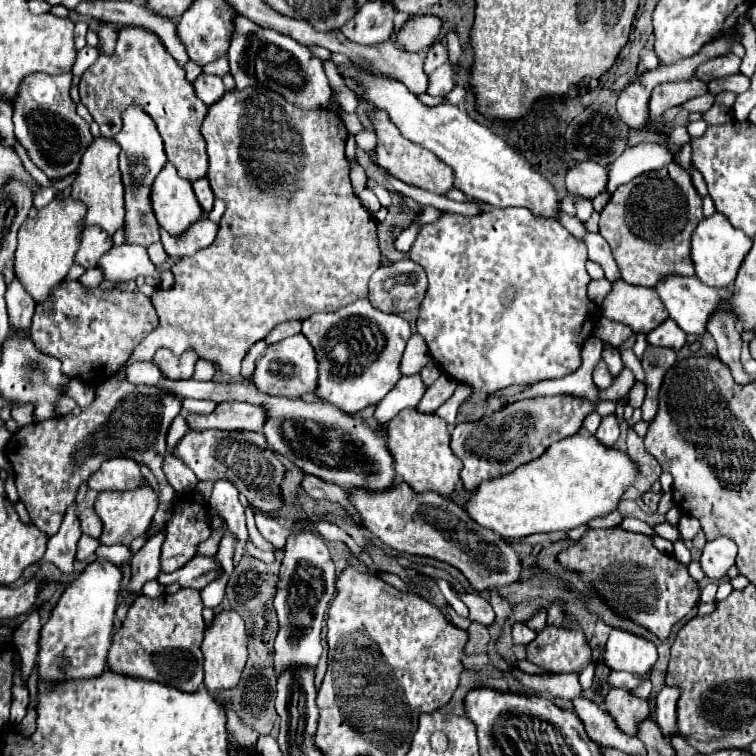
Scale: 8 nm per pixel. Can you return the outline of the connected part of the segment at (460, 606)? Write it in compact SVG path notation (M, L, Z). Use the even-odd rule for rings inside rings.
M430 579L429 581L433 584L436 584L439 589L441 589L445 600L449 605L452 606L458 615L463 617L469 616L469 609L459 598L455 597L447 581L443 579Z

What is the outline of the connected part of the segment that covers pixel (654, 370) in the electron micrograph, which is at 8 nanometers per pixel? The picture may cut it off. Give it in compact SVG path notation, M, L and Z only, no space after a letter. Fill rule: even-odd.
M649 345L643 353L643 371L645 371L645 387L647 387L647 395L645 401L641 405L643 409L643 419L649 421L651 415L655 413L657 407L657 393L663 381L665 371L675 363L677 353L673 349L667 347L653 347Z

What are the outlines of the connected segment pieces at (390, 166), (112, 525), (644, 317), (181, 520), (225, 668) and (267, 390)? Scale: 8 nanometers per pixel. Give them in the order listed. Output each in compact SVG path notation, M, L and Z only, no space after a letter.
M375 111L371 115L371 121L375 123L377 137L379 137L379 143L377 143L377 149L375 149L377 163L383 169L387 169L393 177L401 179L407 185L431 191L435 195L447 195L455 187L453 185L453 181L455 181L453 169L447 163L443 163L441 159L437 159L437 155L433 155L431 151L427 151L425 147L419 147L419 145L411 143L409 139L403 139L403 135L399 133L399 129L387 119L387 115L383 115L381 111Z
M139 487L139 491L105 491L99 493L95 501L97 515L103 521L103 533L99 537L99 543L103 545L129 545L133 539L147 533L153 515L157 511L157 495L151 487Z
M619 279L613 283L613 289L601 303L601 315L607 319L629 325L635 333L651 333L659 327L669 315L659 303L655 289L629 285Z
M185 495L173 505L173 519L167 523L167 539L161 551L161 571L173 573L195 555L197 543L205 541L209 531L207 509L199 507L193 495Z
M221 611L213 617L211 625L205 629L201 643L203 659L205 659L205 687L215 693L219 689L231 689L239 683L245 661L247 661L247 631L239 613Z
M297 333L293 337L269 345L267 353L257 361L253 373L253 381L261 393L289 399L299 399L307 393L315 393L317 379L319 379L319 363L315 357L315 349L311 347L311 343L307 343L307 337L303 333Z

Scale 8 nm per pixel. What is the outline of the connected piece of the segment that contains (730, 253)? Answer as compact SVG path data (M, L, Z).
M717 211L711 217L701 219L691 239L691 259L695 265L695 277L707 283L709 287L731 287L751 245L751 239L743 235L743 231L733 227L723 213Z

